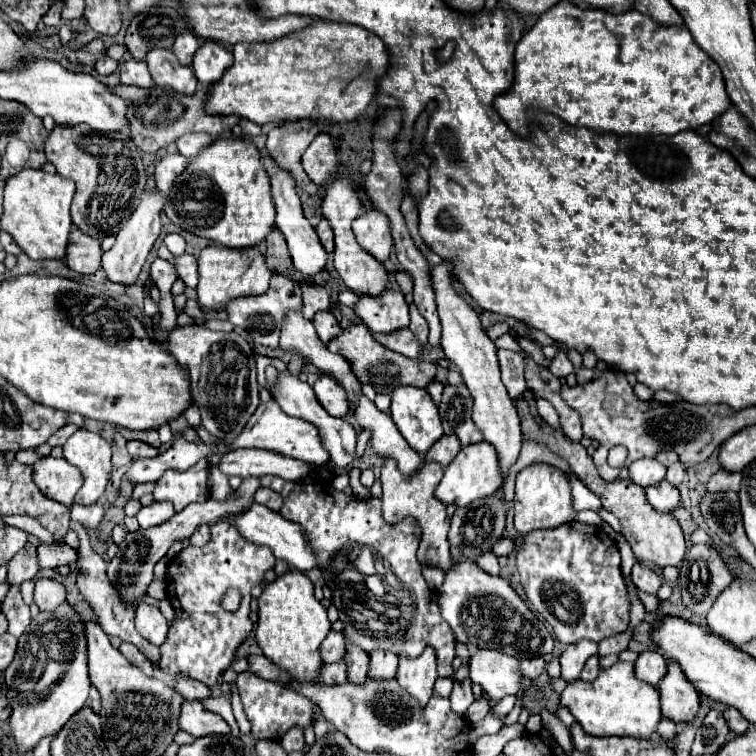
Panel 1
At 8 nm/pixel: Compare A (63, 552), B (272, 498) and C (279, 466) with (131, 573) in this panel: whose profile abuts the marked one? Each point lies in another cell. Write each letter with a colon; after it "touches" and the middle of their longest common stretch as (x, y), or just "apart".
A: apart
B: touches (254, 493)
C: touches (250, 477)

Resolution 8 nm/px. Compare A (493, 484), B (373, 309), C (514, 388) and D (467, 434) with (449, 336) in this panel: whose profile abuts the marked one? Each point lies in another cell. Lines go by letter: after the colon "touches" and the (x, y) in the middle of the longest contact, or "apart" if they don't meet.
A: touches (497, 457)
B: apart
C: touches (503, 381)
D: touches (472, 410)

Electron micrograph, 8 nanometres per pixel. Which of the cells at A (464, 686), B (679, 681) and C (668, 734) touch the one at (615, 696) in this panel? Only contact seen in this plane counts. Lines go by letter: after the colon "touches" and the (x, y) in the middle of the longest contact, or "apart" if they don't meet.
A: apart
B: touches (659, 701)
C: touches (657, 726)

